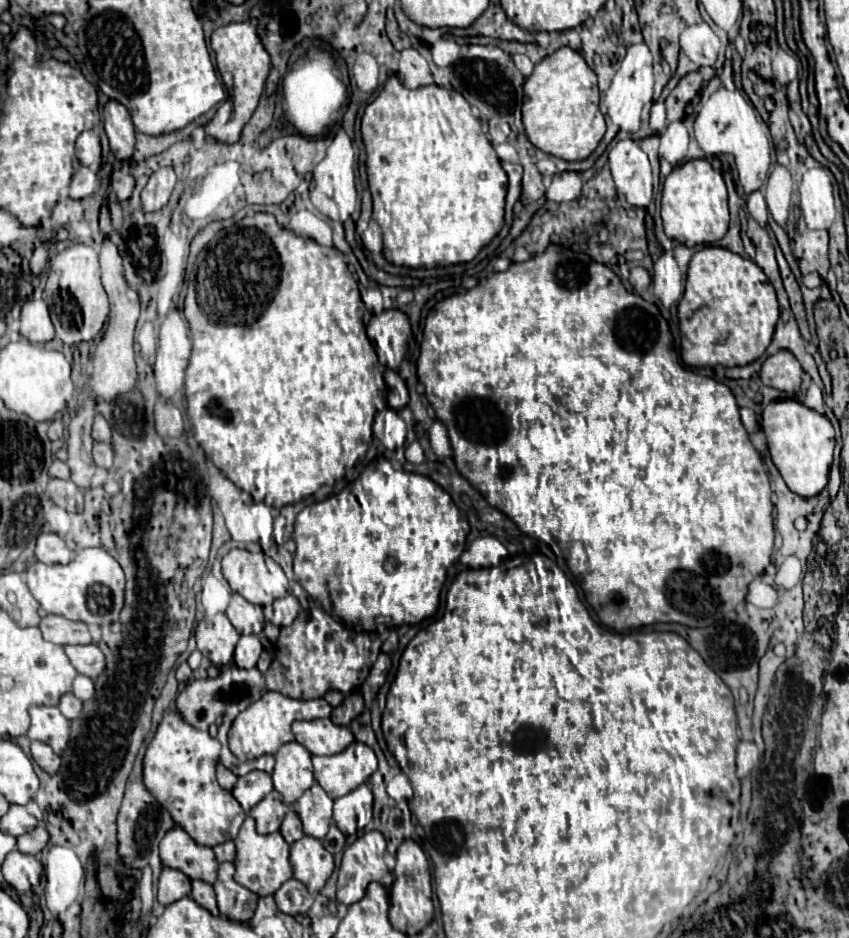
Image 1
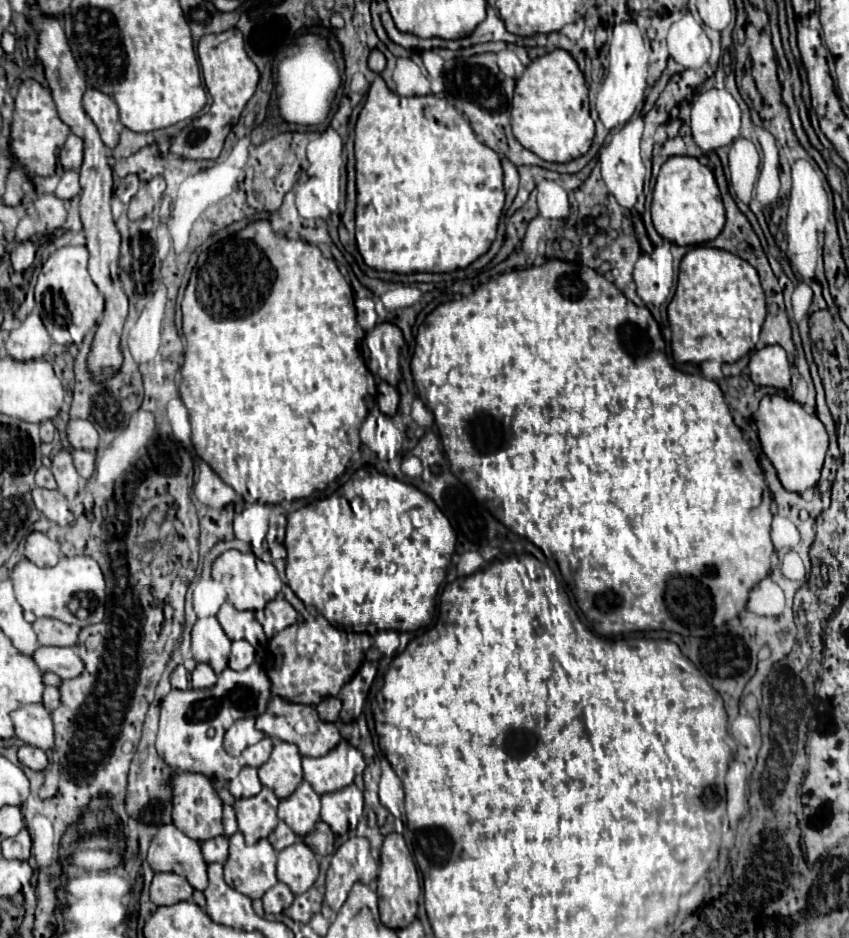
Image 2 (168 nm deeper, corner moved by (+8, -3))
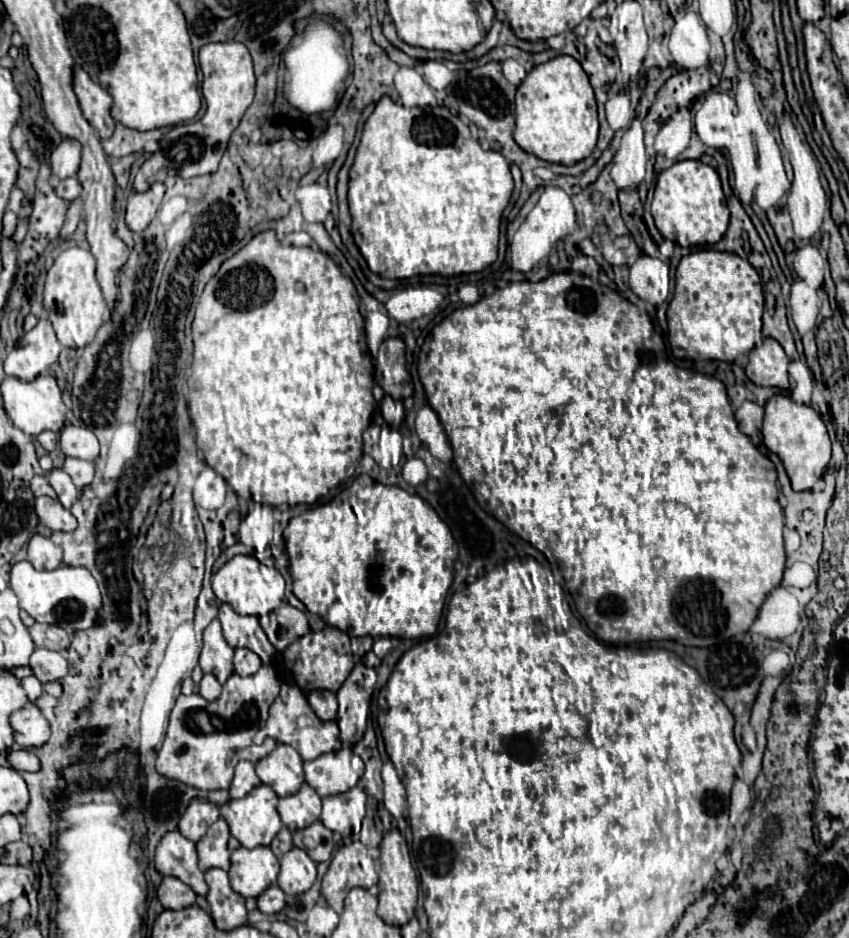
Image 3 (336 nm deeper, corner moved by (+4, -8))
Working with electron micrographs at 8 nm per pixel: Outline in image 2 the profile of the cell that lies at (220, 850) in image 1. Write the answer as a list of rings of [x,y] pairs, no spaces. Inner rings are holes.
[[[218,836],[218,838],[212,838],[212,840],[206,840],[202,844],[202,854],[204,854],[204,860],[210,864],[210,862],[220,862],[224,864],[226,858],[228,858],[228,838],[224,836]]]

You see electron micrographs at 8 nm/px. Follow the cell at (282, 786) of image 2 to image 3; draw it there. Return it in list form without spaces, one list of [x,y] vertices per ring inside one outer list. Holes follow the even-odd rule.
[[[278,743],[276,749],[262,757],[256,765],[256,775],[262,783],[270,785],[278,797],[292,795],[300,789],[304,783],[304,771],[302,771],[302,757],[298,751],[290,745]]]

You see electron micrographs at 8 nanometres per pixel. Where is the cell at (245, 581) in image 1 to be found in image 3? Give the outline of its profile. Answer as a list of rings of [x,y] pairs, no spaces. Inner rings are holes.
[[[236,555],[232,557],[214,577],[212,577],[212,589],[214,595],[232,605],[232,609],[239,615],[254,615],[258,619],[262,616],[275,614],[274,611],[280,607],[285,599],[286,582],[282,574],[275,567],[267,567],[248,555]],[[260,567],[260,569],[258,569]],[[262,573],[262,575],[260,575]],[[262,577],[262,579],[260,579]],[[273,612],[273,613],[272,613]]]

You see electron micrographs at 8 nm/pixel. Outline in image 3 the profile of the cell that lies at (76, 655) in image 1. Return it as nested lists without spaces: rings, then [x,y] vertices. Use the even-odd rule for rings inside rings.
[[[34,649],[30,657],[30,669],[40,683],[62,679],[68,673],[68,661],[62,653],[50,649]]]

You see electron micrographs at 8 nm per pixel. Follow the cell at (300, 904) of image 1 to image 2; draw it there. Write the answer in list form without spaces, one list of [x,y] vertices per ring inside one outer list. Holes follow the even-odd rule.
[[[278,882],[274,888],[270,888],[262,898],[266,914],[280,914],[282,910],[292,906],[292,900],[294,900],[292,890],[282,882]]]

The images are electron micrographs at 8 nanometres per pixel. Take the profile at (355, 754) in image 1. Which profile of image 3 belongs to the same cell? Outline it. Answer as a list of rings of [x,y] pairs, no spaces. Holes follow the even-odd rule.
[[[344,745],[338,751],[322,753],[312,761],[304,761],[304,775],[308,769],[308,785],[320,793],[320,797],[340,795],[352,789],[364,773],[362,759],[353,753],[352,747]]]

